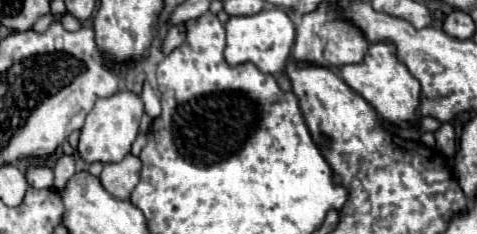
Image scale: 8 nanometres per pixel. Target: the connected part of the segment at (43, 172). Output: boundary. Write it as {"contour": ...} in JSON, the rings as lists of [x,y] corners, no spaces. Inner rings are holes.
{"contour":[[[31,164],[31,166],[27,166],[25,178],[35,188],[51,188],[53,186],[53,170],[47,164]]]}

